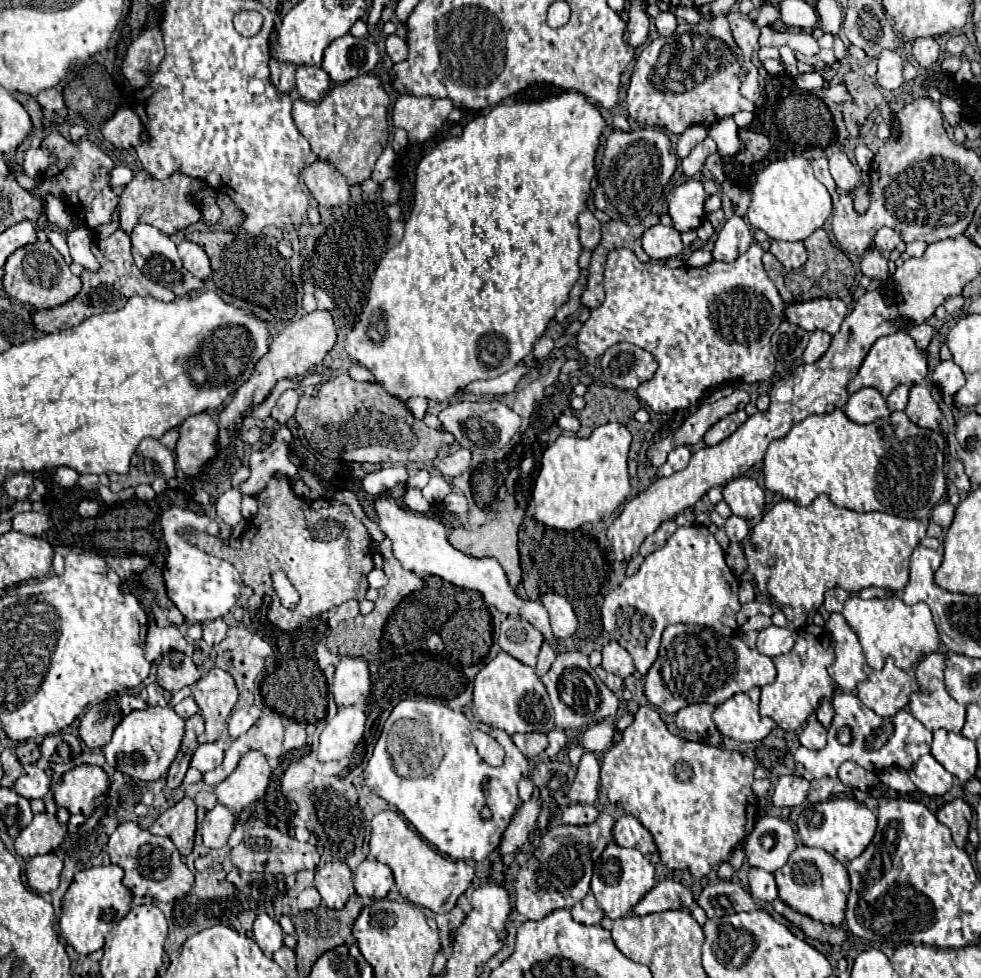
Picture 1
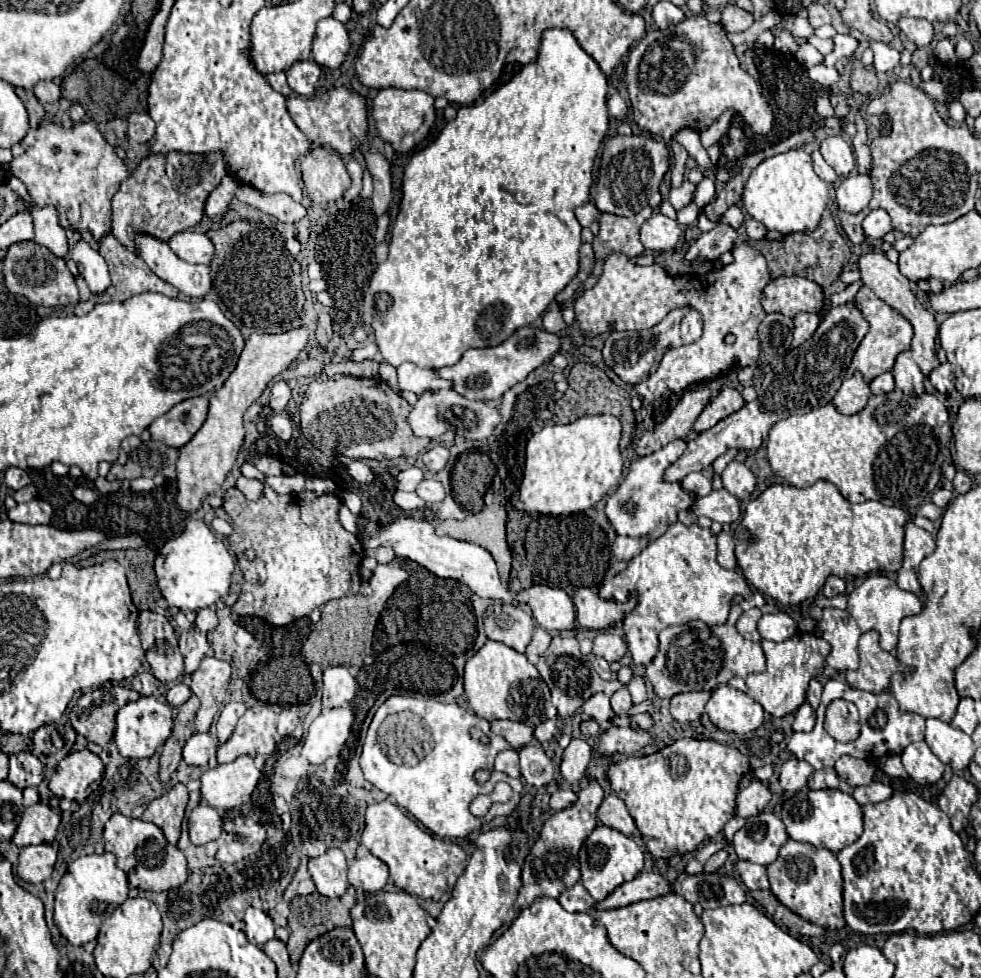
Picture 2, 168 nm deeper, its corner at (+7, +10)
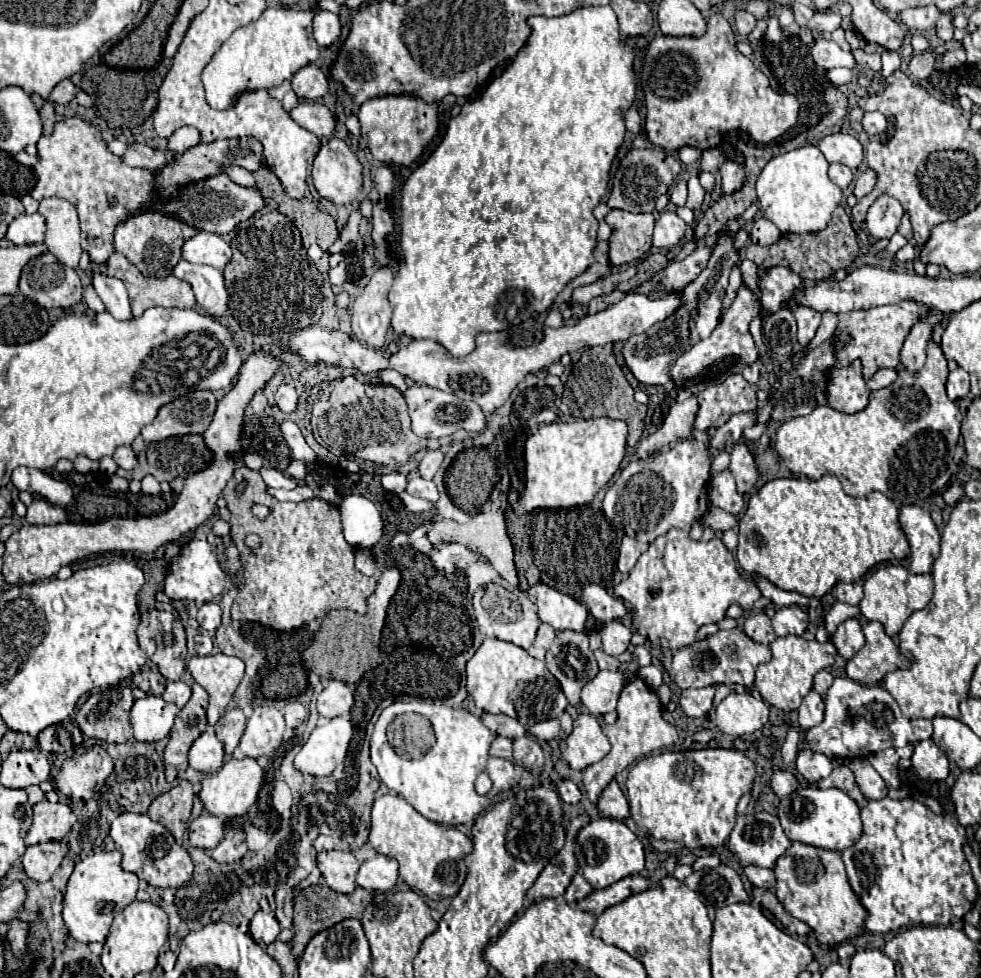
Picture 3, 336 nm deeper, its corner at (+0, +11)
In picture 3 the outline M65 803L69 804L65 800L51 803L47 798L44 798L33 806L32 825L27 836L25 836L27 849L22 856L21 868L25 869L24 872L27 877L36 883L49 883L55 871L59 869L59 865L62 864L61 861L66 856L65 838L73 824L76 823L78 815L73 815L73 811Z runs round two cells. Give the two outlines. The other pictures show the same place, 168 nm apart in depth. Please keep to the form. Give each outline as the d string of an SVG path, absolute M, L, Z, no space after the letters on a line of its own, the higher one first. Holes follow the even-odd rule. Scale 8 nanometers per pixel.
M44 798L33 806L32 825L25 836L26 846L65 841L78 815L67 807L67 801L51 803Z
M48 841L48 843L27 846L21 865L27 877L36 883L49 883L66 856L65 844L65 841Z

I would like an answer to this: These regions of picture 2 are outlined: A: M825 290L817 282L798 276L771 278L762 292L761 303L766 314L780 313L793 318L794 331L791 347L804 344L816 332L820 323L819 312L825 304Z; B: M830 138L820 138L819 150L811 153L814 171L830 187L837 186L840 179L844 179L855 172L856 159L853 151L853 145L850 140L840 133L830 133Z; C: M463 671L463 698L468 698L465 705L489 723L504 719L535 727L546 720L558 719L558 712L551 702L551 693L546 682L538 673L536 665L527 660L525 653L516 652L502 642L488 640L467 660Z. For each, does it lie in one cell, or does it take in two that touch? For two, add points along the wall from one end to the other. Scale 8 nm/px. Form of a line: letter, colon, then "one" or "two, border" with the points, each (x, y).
A: two, border (818, 314), (801, 311), (793, 319)
B: two, border (819, 150), (823, 159), (841, 178)
C: one

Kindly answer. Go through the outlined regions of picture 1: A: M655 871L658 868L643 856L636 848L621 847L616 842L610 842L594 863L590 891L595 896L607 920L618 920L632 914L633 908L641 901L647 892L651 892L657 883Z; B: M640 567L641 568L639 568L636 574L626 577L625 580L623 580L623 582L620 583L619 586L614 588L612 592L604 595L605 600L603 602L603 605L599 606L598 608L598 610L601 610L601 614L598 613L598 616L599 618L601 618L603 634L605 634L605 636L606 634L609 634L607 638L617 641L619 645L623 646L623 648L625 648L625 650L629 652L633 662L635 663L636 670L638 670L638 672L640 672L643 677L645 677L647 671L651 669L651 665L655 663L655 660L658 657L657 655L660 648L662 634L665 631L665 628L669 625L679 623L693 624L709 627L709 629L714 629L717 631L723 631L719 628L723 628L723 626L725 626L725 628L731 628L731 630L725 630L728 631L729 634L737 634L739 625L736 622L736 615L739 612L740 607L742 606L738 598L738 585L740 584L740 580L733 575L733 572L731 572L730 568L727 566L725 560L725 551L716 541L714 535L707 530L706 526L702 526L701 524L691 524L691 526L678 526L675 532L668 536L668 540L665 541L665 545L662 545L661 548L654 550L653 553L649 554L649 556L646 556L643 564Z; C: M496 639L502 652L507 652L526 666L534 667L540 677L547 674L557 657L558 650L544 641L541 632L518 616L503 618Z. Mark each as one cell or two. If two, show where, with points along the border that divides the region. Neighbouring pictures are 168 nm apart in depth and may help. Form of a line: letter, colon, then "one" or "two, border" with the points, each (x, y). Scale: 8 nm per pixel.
A: one
B: one
C: two, border (543, 640), (538, 654), (534, 667)

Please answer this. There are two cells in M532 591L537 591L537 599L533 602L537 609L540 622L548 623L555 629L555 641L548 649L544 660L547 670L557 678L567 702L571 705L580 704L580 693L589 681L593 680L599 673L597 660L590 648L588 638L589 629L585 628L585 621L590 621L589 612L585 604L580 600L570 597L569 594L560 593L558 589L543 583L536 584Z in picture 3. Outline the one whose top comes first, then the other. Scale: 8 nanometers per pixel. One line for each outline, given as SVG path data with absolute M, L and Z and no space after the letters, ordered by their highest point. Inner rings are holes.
M543 583L536 584L532 591L537 591L533 602L540 622L548 623L555 632L569 630L589 634L585 628L585 621L590 621L589 612L580 600Z
M558 631L544 660L547 670L557 678L567 702L580 704L580 693L599 673L590 648L588 634Z

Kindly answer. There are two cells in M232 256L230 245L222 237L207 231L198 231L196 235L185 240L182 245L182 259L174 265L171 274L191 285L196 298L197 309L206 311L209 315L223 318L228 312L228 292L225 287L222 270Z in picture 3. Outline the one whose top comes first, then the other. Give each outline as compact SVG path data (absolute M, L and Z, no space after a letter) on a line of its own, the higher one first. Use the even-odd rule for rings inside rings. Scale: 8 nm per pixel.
M198 231L182 245L182 259L194 264L211 265L223 270L232 256L230 245L222 237L207 231Z
M180 259L171 271L177 279L191 285L197 309L223 318L228 312L228 292L222 270L211 265L194 264Z

